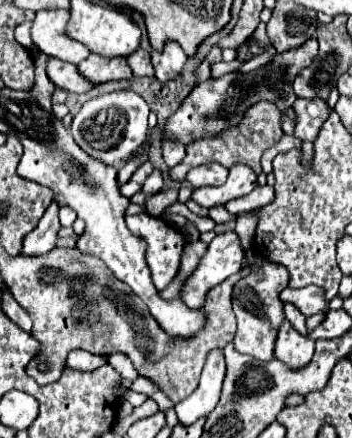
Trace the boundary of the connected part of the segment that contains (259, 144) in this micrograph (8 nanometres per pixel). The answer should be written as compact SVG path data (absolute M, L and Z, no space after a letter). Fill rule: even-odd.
M257 102L245 112L241 124L237 124L237 126L229 128L229 130L223 130L219 136L209 136L209 138L199 138L199 140L189 142L187 156L183 158L183 162L179 166L171 168L171 178L181 182L191 168L195 168L199 164L209 164L209 162L221 162L227 168L231 164L241 162L241 164L251 166L257 174L261 174L263 170L261 170L259 158L269 146L275 146L281 140L281 134L283 134L281 112L277 110L277 106L273 106L273 102Z

